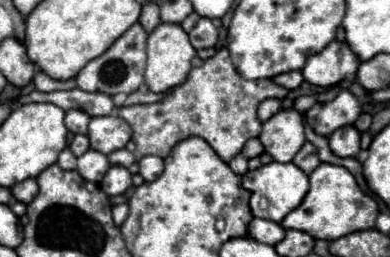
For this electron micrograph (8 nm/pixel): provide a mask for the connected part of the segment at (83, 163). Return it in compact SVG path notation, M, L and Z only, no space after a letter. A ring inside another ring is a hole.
M88 149L82 157L78 157L78 173L86 179L86 181L94 181L94 183L100 183L104 173L108 171L110 167L110 161L104 153L100 151L94 151L94 149Z

